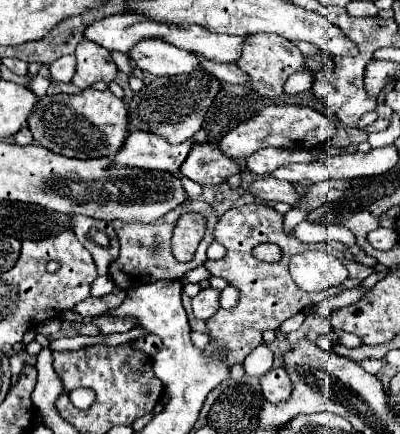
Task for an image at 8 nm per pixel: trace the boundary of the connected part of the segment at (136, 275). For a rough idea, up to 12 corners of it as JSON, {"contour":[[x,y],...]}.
{"contour":[[187,199],[155,223],[113,221],[119,257],[111,281],[129,291],[151,281],[179,281],[205,261],[171,257],[171,217],[217,209]]}

